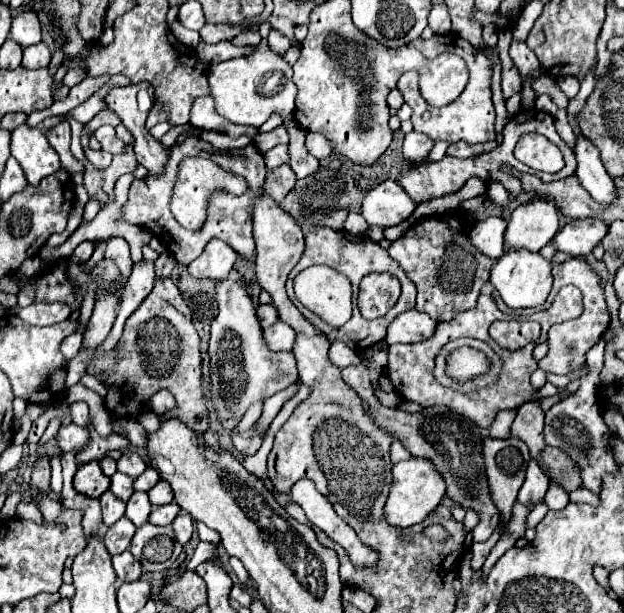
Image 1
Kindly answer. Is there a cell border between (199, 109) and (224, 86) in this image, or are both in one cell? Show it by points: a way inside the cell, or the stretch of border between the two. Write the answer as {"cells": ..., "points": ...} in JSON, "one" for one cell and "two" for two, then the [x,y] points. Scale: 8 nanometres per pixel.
{"cells":"two","points":[[210,93],[214,96],[217,112],[223,118],[226,118],[227,120],[234,122],[235,124],[254,126],[258,129]]}

